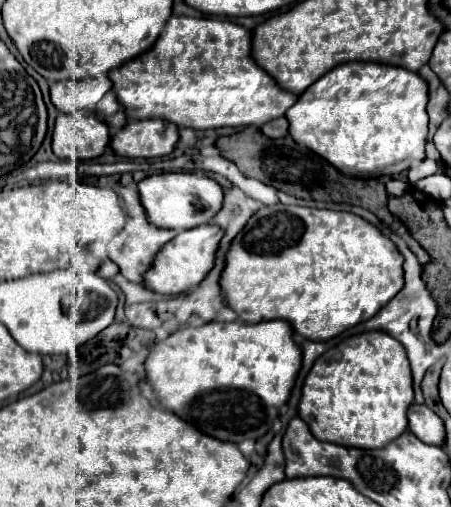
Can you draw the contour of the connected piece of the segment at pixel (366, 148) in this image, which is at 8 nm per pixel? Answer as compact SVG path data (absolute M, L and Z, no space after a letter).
M345 62L335 66L331 72L321 76L311 88L307 88L295 106L285 114L289 120L289 132L297 144L307 146L339 172L347 176L372 178L380 175L395 176L409 169L413 162L425 160L425 138L427 138L427 82L399 66L379 62Z

